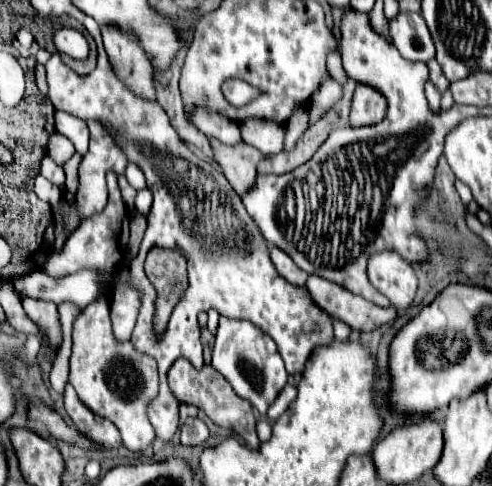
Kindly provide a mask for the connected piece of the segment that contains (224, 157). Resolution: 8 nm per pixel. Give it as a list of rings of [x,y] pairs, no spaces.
[[[208,137],[208,141],[212,145],[216,163],[222,167],[222,173],[238,191],[238,195],[244,193],[248,187],[252,187],[256,177],[256,165],[264,155],[244,141],[236,145],[224,145],[214,137]]]

